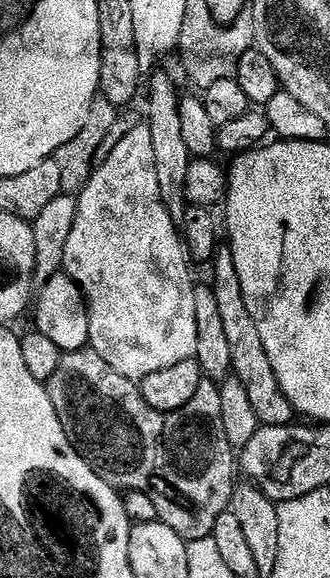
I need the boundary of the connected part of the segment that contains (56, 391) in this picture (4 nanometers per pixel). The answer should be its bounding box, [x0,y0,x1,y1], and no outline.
[45,347,236,542]

